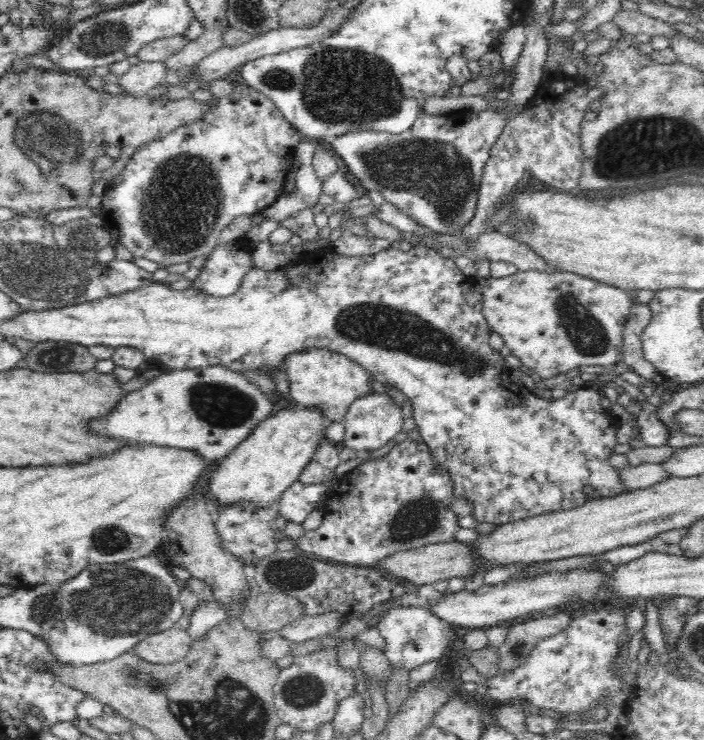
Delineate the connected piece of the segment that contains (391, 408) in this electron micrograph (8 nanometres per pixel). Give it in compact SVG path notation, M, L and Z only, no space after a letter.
M372 392L356 400L348 410L344 418L345 435L341 446L357 452L362 450L378 450L386 442L392 440L396 434L402 432L402 407L395 404L387 394Z

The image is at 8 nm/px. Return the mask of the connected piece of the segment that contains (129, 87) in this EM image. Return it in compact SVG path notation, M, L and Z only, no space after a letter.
M163 61L142 62L131 65L130 70L119 77L118 85L126 95L144 96L151 88L167 82L168 68Z

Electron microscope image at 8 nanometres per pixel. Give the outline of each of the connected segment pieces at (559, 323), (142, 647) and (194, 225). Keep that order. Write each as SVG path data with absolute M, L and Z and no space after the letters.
M518 271L505 278L489 277L481 289L483 314L491 333L503 337L505 346L522 364L541 378L550 378L579 366L613 366L623 353L623 330L634 292L557 271Z
M172 627L146 637L133 651L138 658L152 664L172 664L182 660L192 646L193 638L189 631Z
M238 84L234 88L234 92L220 99L214 98L208 105L212 107L210 112L206 112L200 120L192 122L192 124L182 125L175 128L170 134L162 137L160 140L148 142L144 146L137 147L134 155L130 157L129 162L120 174L116 174L112 180L108 182L108 187L102 197L102 204L99 210L103 217L103 227L111 233L111 236L124 245L131 253L135 261L142 258L149 261L157 262L160 265L175 265L180 262L189 262L200 256L208 257L210 252L218 246L218 238L220 232L224 228L228 228L232 224L234 218L244 216L244 214L255 214L263 212L268 206L272 206L278 197L284 192L284 185L288 172L293 170L295 148L305 139L300 137L300 133L296 131L296 127L289 124L283 112L265 95L246 84Z

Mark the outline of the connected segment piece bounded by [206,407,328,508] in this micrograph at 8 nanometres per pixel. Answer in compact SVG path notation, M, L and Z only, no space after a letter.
M314 407L284 408L274 416L270 415L266 420L262 420L262 423L250 432L250 436L225 456L215 471L210 472L209 489L206 493L214 497L215 508L238 502L251 502L256 508L268 508L273 502L279 502L282 493L299 480L302 471L313 459L319 442L326 437L327 428L322 411Z

